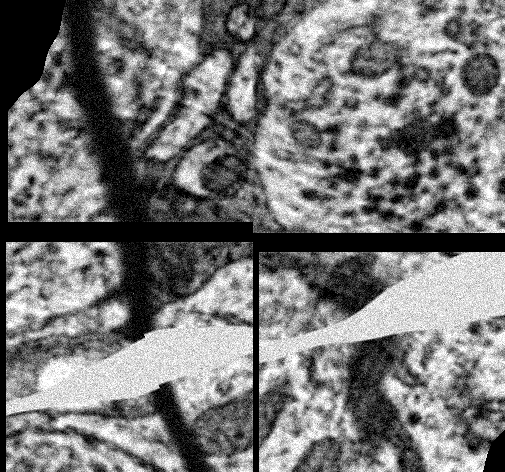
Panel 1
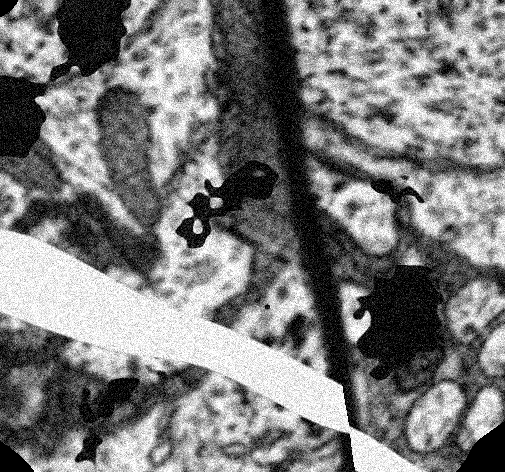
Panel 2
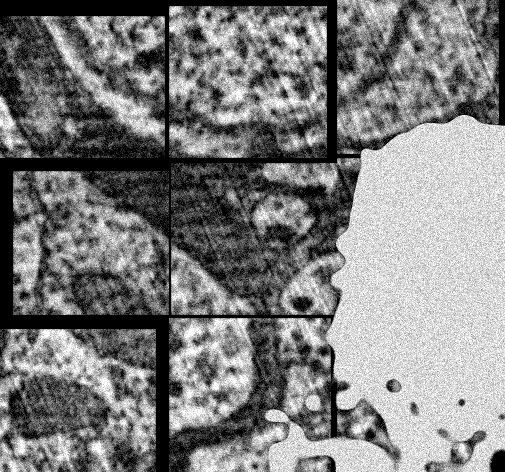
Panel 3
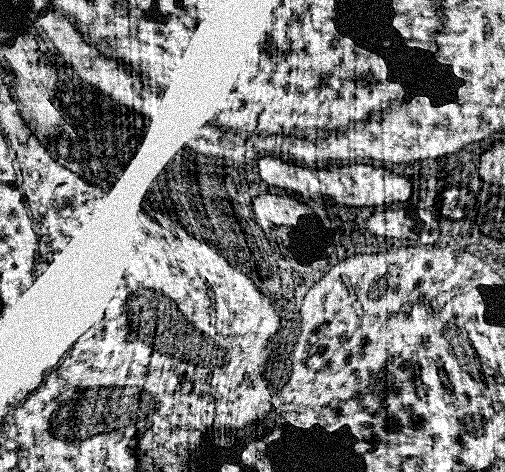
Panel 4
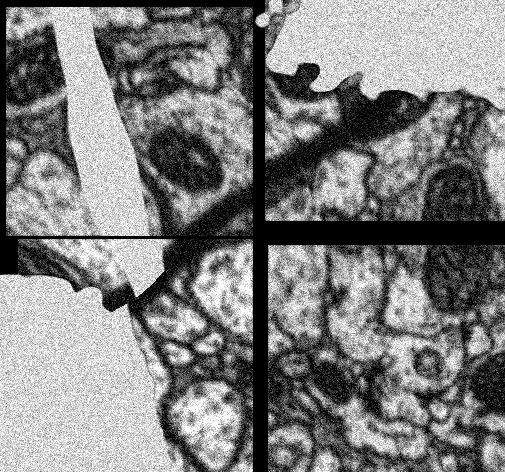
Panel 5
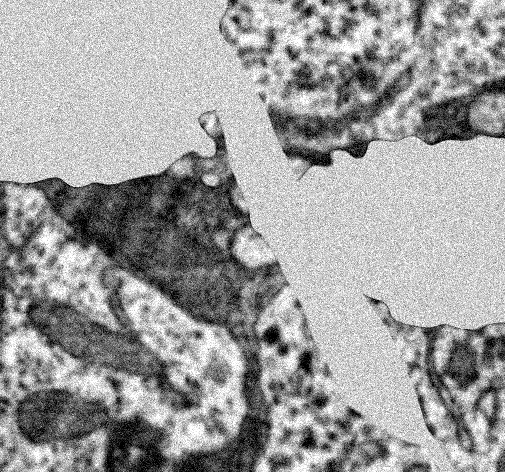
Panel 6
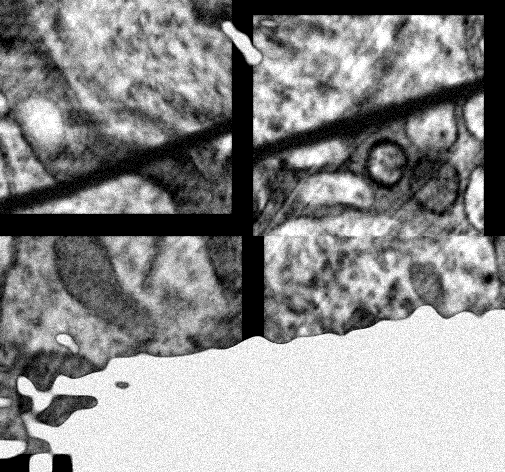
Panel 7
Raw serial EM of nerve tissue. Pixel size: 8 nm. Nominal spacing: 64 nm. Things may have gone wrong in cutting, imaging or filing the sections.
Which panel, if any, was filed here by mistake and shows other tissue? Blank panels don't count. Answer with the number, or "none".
5

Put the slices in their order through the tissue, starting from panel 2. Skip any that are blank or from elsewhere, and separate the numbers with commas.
2, 6, 3, 4, 7, 1

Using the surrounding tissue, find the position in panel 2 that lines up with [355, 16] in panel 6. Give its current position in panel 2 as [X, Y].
[479, 112]

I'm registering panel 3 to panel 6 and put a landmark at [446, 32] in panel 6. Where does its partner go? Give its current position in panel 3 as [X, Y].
[421, 47]

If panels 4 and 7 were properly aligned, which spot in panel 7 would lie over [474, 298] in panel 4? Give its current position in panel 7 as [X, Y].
[454, 246]

